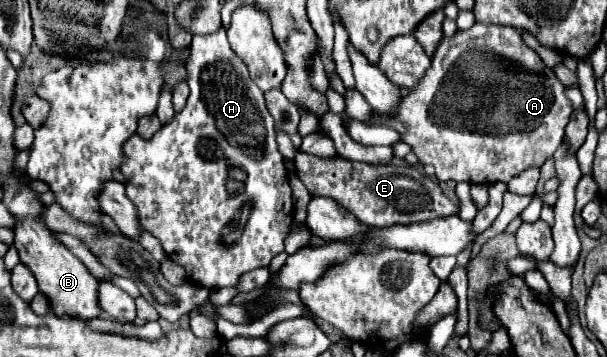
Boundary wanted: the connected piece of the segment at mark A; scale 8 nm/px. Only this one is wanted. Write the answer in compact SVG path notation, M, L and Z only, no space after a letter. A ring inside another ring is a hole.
M476 23L468 31L456 31L454 37L444 37L432 55L428 73L400 97L394 113L380 115L372 111L372 123L398 131L400 139L412 147L412 153L422 165L436 167L438 181L452 179L486 185L496 181L508 183L524 169L542 167L544 161L552 157L574 109L566 99L558 77L536 73L536 63L542 63L540 55L522 41L514 27Z

